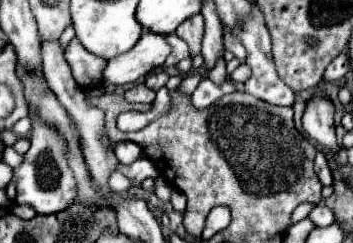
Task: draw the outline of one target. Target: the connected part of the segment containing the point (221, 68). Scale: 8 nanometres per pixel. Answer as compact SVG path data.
M223 58L217 62L216 66L211 71L209 71L208 77L216 84L227 81L228 74L226 72L226 62Z

